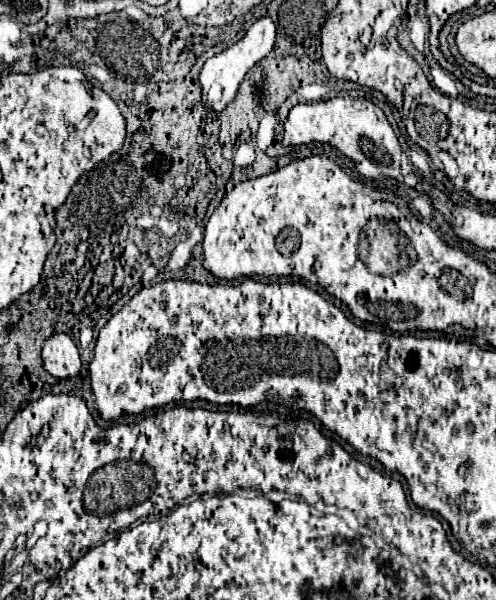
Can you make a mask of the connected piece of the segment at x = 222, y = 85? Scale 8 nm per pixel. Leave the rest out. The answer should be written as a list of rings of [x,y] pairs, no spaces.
[[[259,18],[237,44],[233,44],[227,50],[209,58],[203,64],[203,70],[199,74],[199,84],[201,84],[201,90],[203,90],[201,92],[201,102],[215,112],[221,112],[223,108],[227,108],[227,104],[231,104],[231,100],[235,98],[237,88],[239,88],[243,76],[247,74],[247,70],[251,66],[255,66],[259,60],[263,60],[273,50],[275,36],[277,36],[277,28],[275,28],[273,20],[271,18]]]

